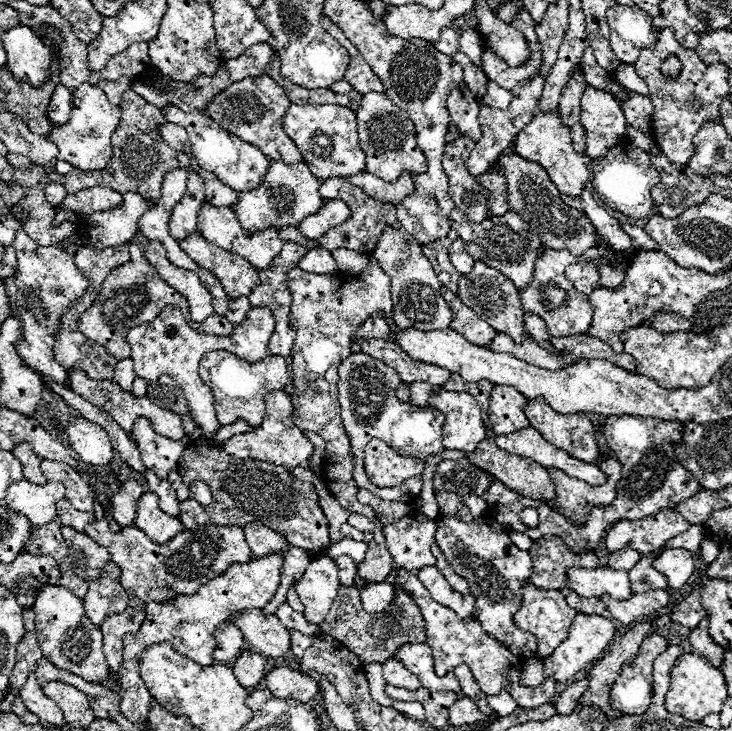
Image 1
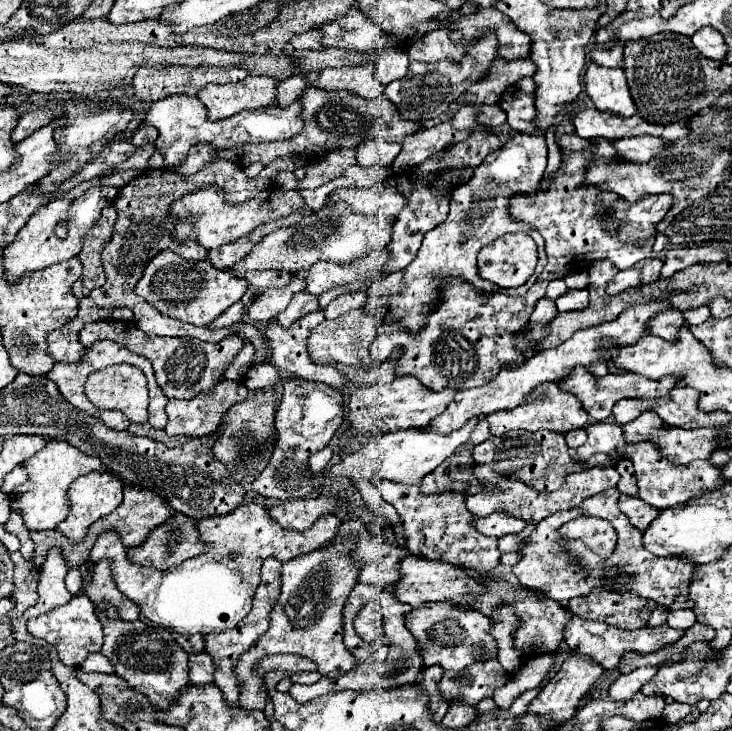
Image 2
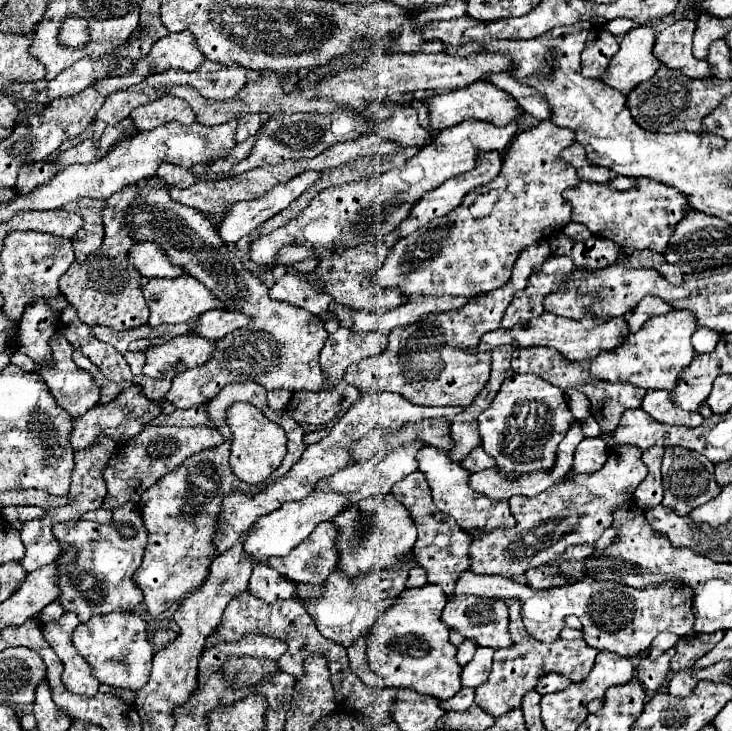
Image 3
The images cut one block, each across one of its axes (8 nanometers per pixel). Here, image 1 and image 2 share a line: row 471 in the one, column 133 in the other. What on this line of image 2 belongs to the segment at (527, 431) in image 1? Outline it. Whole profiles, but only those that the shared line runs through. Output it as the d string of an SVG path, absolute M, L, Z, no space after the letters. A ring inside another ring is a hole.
M244 502L240 508L236 508L236 512L228 512L228 516L210 516L198 520L196 528L206 552L168 570L144 568L130 562L128 546L124 546L114 530L98 536L88 560L92 564L108 560L118 590L134 600L150 622L172 628L178 634L210 634L234 628L250 612L254 590L260 584L260 566L264 558L274 556L280 558L280 562L286 562L300 554L318 550L322 544L334 538L338 526L340 520L332 514L326 514L320 516L306 532L284 530L268 516L262 504Z

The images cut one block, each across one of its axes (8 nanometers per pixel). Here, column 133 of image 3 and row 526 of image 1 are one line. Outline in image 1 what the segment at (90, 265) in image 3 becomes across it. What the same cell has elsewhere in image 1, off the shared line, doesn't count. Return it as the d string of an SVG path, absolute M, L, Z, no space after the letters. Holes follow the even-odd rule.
M196 438L184 450L180 458L178 470L186 480L200 480L212 488L212 504L202 506L196 500L180 502L180 522L190 530L200 530L208 524L226 524L244 528L250 522L264 522L264 526L284 534L284 538L302 548L310 558L322 556L330 546L328 522L322 516L316 490L312 486L312 470L304 466L296 466L296 470L288 472L284 466L276 466L270 462L254 460L254 458L234 458L220 450L216 444ZM314 510L314 512L312 512ZM278 514L278 518L276 518Z

